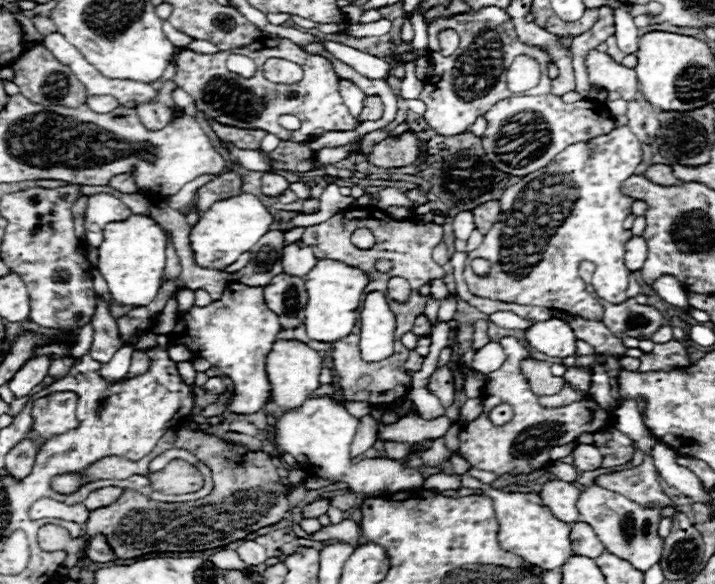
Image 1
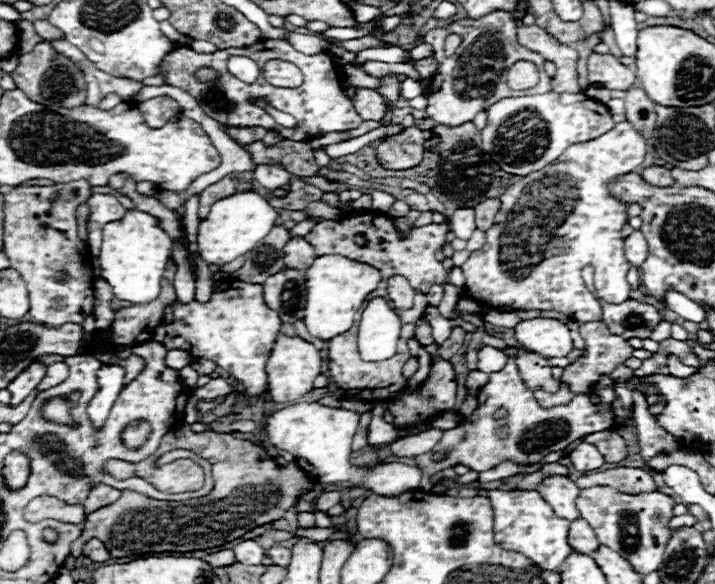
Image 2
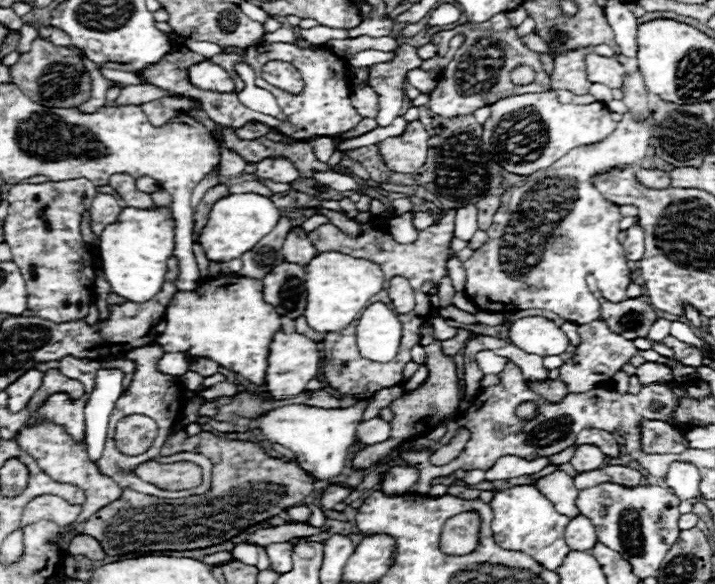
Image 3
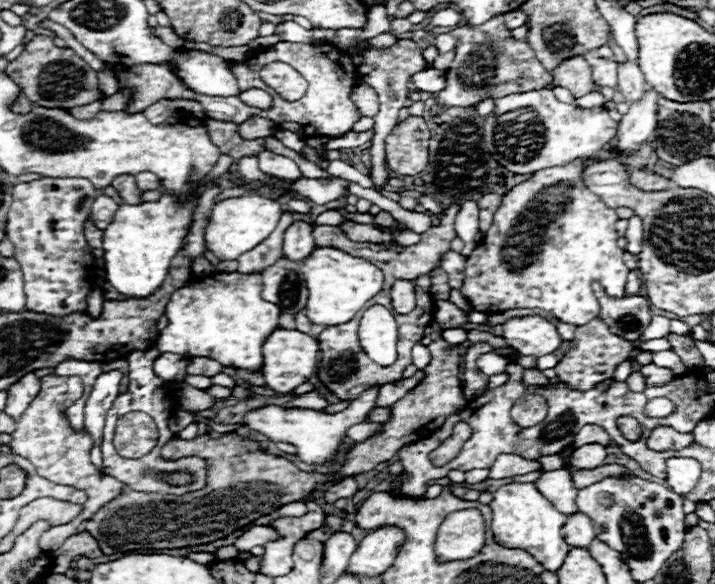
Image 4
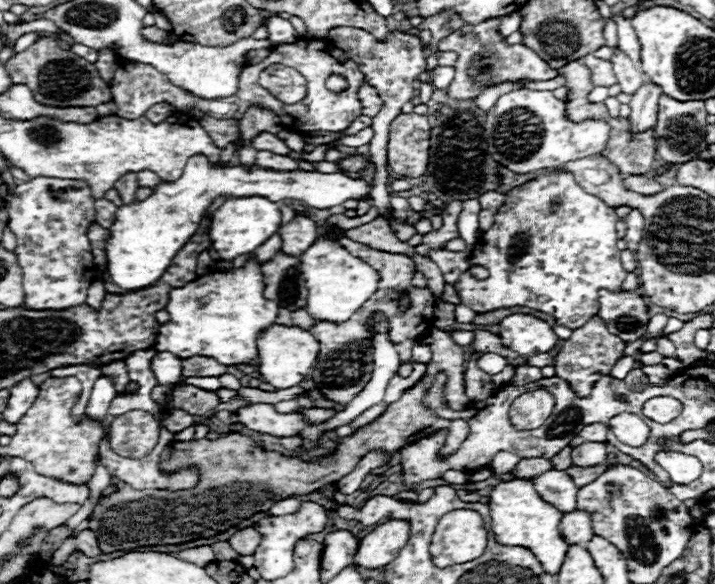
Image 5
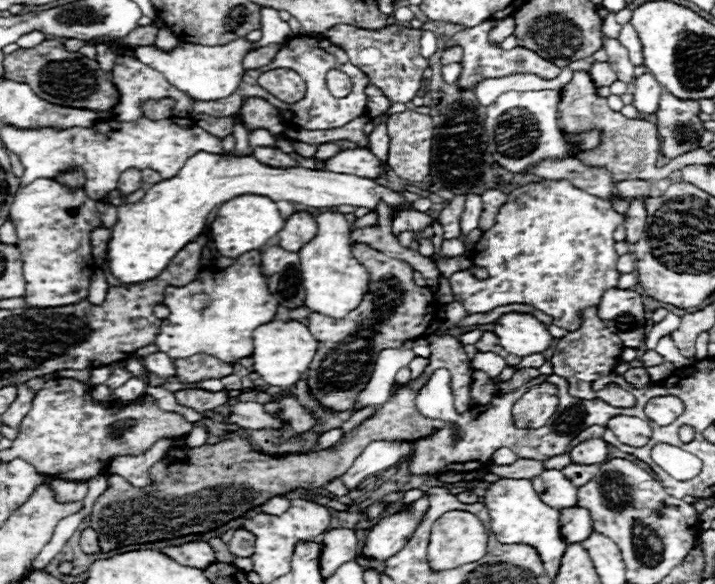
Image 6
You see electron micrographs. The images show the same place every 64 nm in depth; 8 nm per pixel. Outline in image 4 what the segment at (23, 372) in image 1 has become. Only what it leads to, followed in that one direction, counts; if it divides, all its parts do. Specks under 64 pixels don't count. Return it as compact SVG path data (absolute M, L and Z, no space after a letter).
M30 372L22 376L22 380L12 384L6 392L8 392L8 404L4 412L18 420L34 400L34 396L40 392L40 378L34 372Z

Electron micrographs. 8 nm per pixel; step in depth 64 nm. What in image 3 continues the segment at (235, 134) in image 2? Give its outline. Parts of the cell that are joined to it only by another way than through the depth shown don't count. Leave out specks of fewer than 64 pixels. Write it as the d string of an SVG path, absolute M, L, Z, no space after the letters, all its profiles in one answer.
M246 124L246 126L242 126L242 128L234 130L234 132L236 132L236 136L238 136L240 140L254 140L254 138L266 136L270 130L272 130L272 128L266 128L266 126L262 126L262 124Z

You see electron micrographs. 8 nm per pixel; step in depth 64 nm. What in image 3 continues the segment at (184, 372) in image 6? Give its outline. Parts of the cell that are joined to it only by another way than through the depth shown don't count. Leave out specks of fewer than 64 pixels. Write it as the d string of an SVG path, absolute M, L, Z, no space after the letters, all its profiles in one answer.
M194 358L192 364L190 364L190 370L198 372L200 376L212 376L218 372L218 364L214 360L208 360L208 358Z

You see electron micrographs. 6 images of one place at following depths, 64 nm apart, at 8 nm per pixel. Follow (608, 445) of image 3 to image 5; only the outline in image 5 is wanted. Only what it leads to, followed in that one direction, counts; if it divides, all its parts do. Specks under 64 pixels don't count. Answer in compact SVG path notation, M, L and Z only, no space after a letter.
M594 424L594 426L586 426L572 442L570 446L580 446L584 442L606 442L606 426L600 426L600 424Z

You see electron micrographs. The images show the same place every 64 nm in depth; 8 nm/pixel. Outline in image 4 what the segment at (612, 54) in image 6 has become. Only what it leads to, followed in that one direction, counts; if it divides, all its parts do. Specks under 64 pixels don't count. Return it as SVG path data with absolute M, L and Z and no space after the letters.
M624 62L618 66L618 90L624 94L624 100L628 104L638 102L646 92L646 80L640 72L638 64Z

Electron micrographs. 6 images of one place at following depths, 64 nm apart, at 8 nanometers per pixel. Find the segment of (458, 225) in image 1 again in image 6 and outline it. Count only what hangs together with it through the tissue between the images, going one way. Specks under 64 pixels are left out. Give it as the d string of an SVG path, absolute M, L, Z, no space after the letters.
M468 196L466 198L466 206L460 218L460 232L466 238L474 228L478 228L478 220L482 214L482 200L480 196Z

